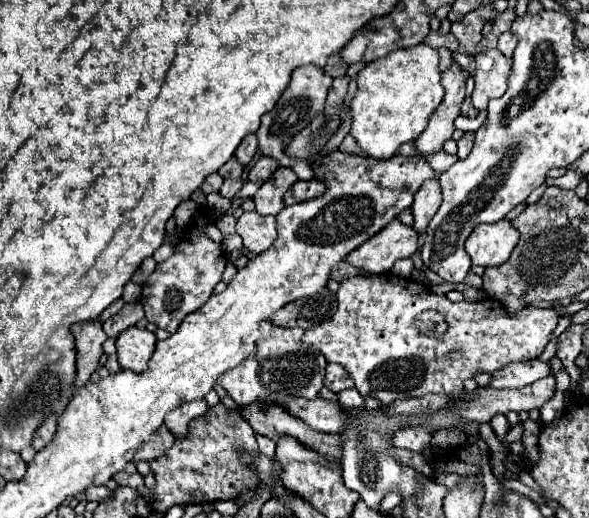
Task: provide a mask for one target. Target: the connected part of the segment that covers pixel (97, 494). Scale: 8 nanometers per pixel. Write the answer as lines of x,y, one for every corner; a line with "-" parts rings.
94,486
94,488
88,488
84,494
86,494
86,500
102,502
102,500
106,500
112,492
110,492
106,486

